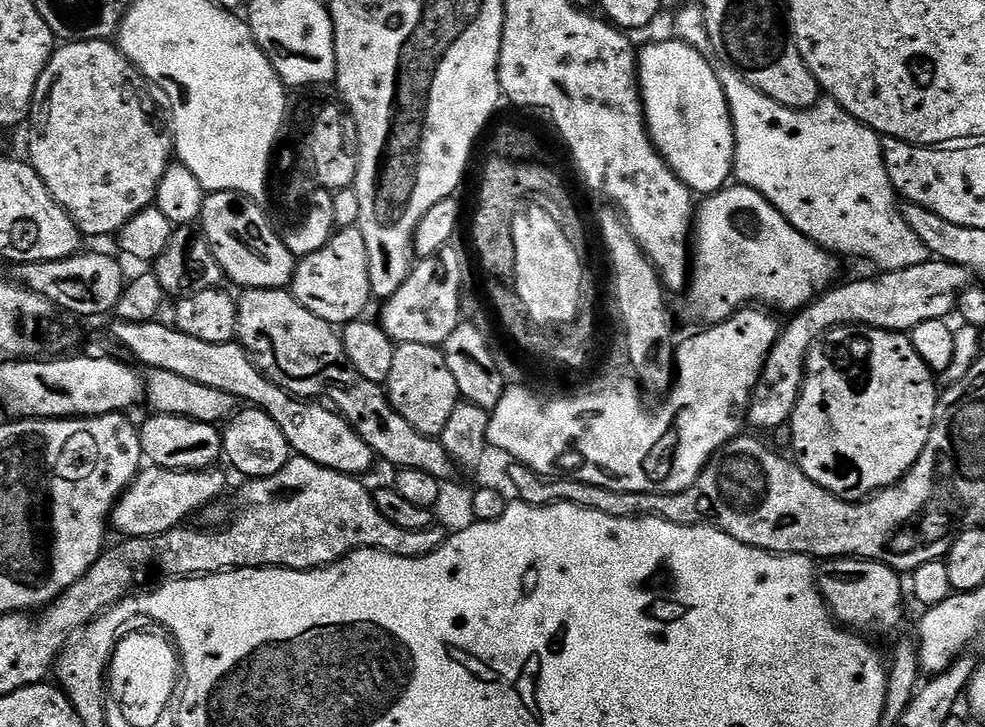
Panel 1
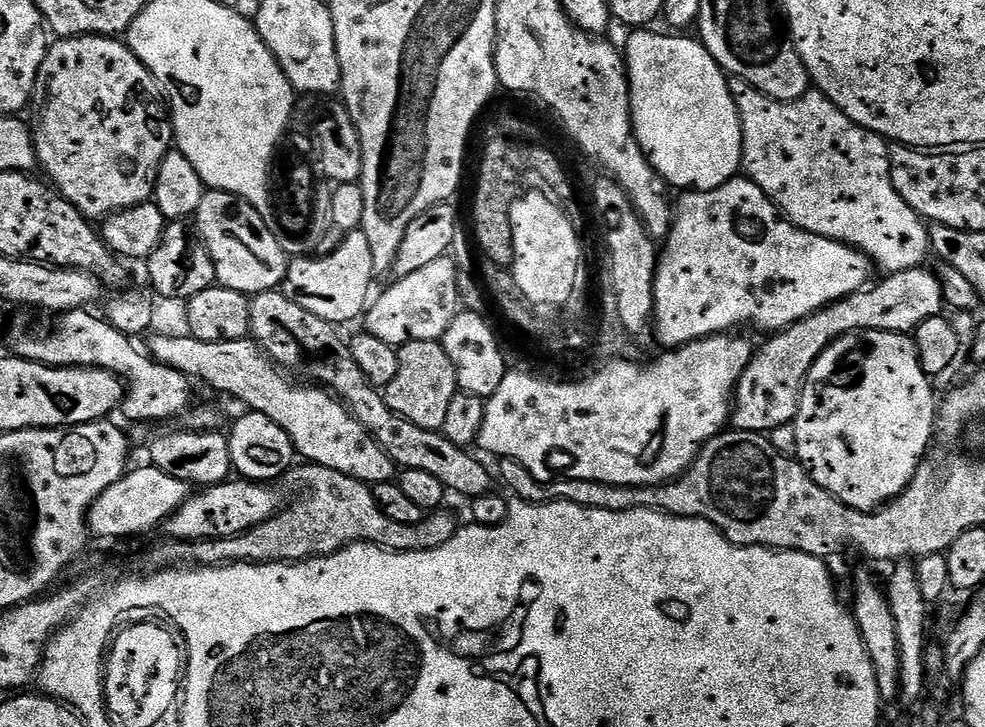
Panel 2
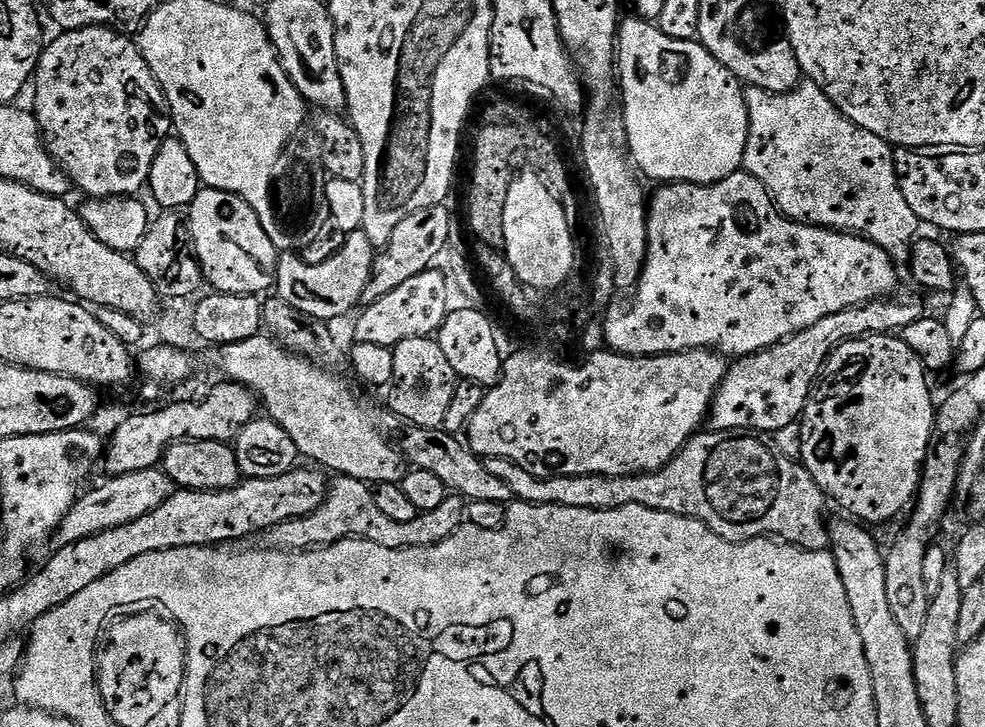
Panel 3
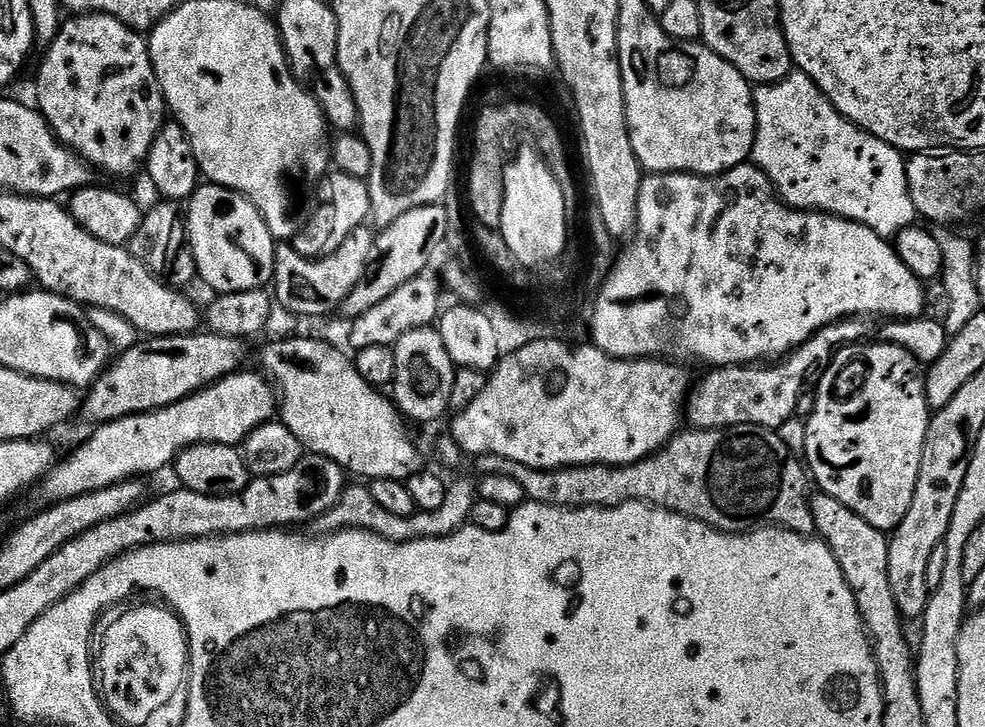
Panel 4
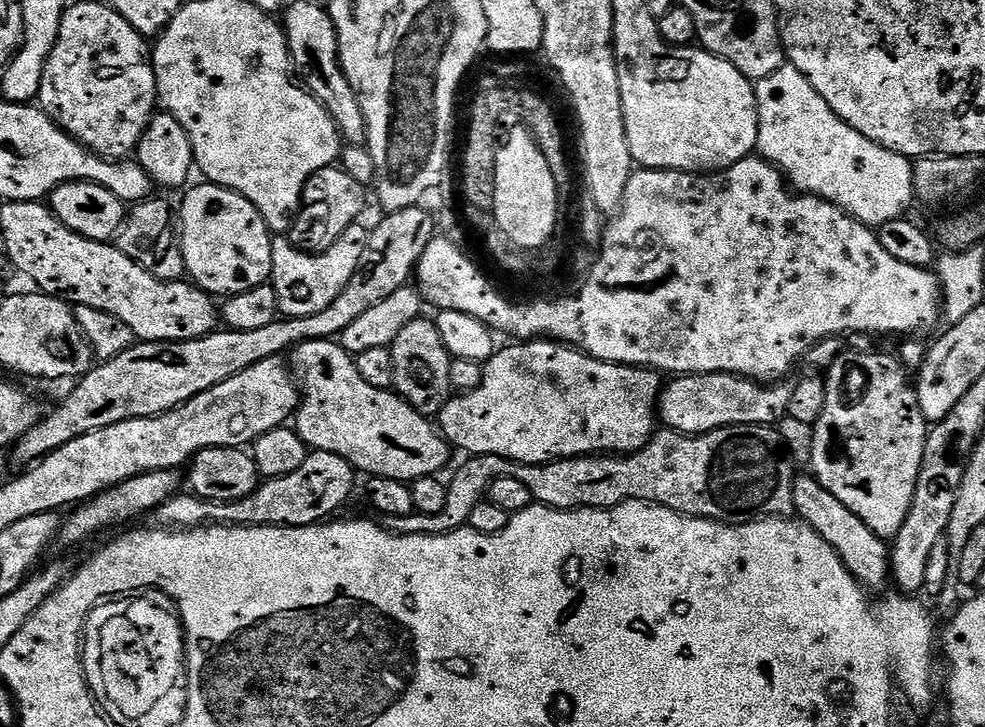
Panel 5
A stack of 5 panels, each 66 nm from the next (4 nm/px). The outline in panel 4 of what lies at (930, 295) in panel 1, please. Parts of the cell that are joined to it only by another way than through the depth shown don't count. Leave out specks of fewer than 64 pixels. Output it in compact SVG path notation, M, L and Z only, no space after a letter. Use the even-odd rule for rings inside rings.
M862 316L835 320L775 362L768 362L763 366L729 364L705 371L708 373L697 384L695 381L694 387L687 393L687 423L689 420L693 429L733 428L751 424L773 430L783 429L783 424L795 414L808 379L823 372L842 349L867 341L874 332L872 324L871 319Z

